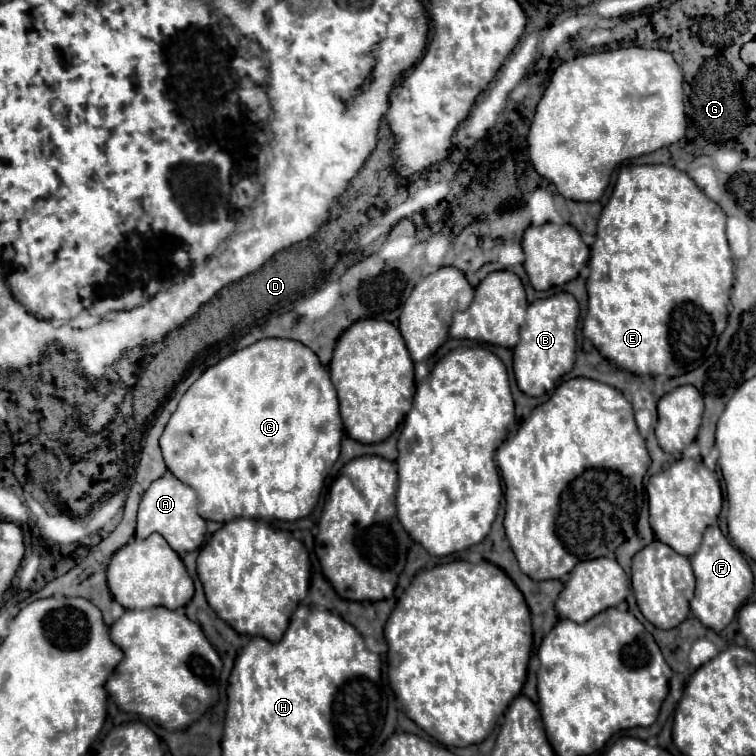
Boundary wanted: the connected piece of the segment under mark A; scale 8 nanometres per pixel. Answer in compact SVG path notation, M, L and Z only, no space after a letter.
M170 471L154 481L140 501L136 539L146 539L152 533L160 533L178 555L198 549L206 535L206 521L196 511L196 493L182 485Z

